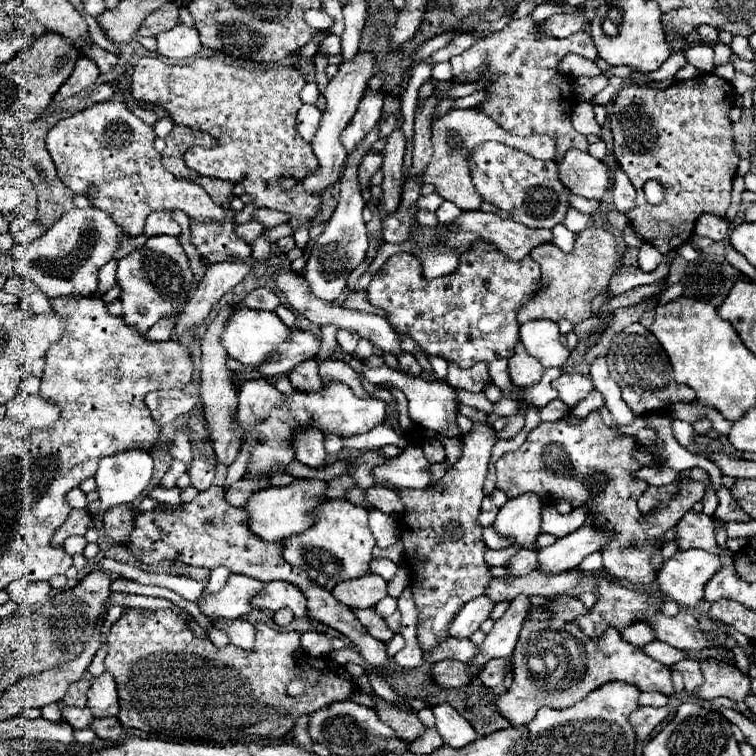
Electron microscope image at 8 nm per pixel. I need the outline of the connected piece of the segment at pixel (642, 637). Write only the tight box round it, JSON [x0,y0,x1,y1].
[621,621,655,647]

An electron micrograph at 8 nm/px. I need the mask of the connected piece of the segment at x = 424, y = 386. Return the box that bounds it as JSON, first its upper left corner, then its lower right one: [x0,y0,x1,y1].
[363,365,461,437]

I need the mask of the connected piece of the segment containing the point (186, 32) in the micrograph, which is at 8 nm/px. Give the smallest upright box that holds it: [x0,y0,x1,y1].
[157,23,201,59]

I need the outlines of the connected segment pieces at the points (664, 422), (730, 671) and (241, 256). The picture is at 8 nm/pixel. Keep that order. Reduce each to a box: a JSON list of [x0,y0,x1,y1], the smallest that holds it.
[[643,415,725,491],[693,661,750,701],[189,219,251,263]]

